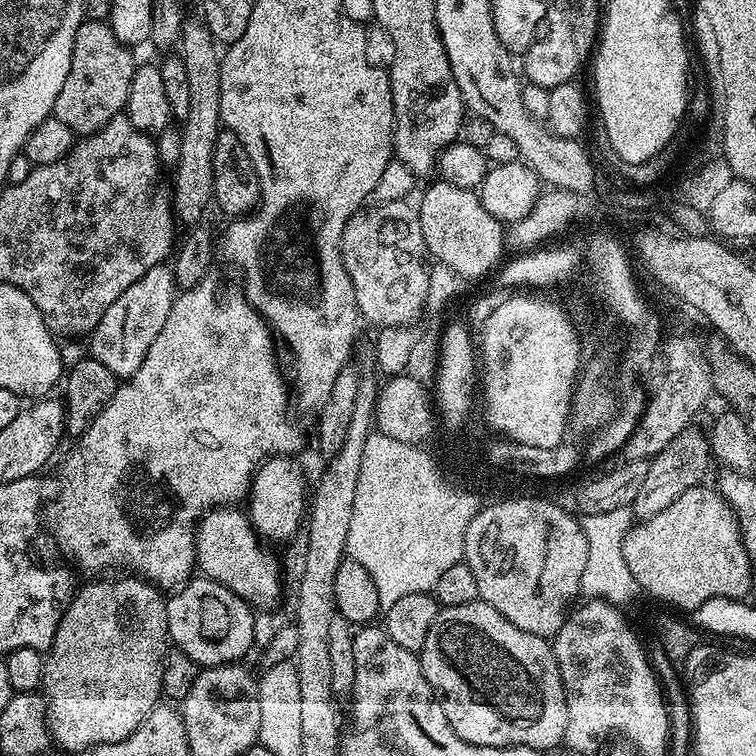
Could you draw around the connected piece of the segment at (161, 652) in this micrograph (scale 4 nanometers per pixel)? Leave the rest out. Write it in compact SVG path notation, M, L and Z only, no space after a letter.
M124 574L121 575L121 580L100 580L104 578L96 578L93 584L88 584L84 589L77 591L73 595L72 599L68 601L68 606L65 608L62 618L58 622L58 630L54 634L54 642L51 648L47 649L46 655L44 656L44 683L42 685L42 695L45 704L48 706L48 731L51 739L56 740L65 748L68 752L84 752L87 753L89 750L96 748L100 744L113 744L118 742L122 738L126 738L130 734L134 734L134 730L138 730L138 726L146 717L150 714L150 710L155 708L157 704L161 703L162 700L162 670L164 669L164 655L168 653L170 647L170 641L168 638L168 623L166 622L166 596L161 589L157 588L155 584L149 584L147 580L135 575L135 574Z

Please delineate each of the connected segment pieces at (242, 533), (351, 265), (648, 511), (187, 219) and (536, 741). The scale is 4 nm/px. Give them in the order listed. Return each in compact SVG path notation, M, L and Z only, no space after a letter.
M217 506L207 511L196 526L196 562L199 571L204 571L201 573L207 579L224 584L256 610L272 608L280 600L280 564L275 554L267 552L263 546L252 521L236 506Z
M407 199L400 201L390 201L386 204L377 203L375 205L376 212L368 212L369 210L361 210L355 216L350 218L350 222L344 231L342 238L342 262L346 266L346 274L350 274L350 282L354 286L354 298L356 299L357 306L360 307L361 317L365 321L369 320L372 324L377 324L377 329L383 330L385 328L398 328L403 329L404 324L412 324L420 316L420 311L425 311L428 302L428 291L430 290L430 257L428 248L424 244L422 238L422 226L420 225L420 214L415 207L409 205Z
M696 426L687 427L666 448L657 451L651 457L643 490L632 505L633 513L639 519L648 519L654 514L661 513L686 490L697 488L705 481L703 478L709 462L712 462L709 437L705 433L703 435Z
M185 19L180 27L178 58L184 64L190 86L190 114L182 121L180 153L174 165L176 186L171 189L173 213L181 225L195 225L204 216L212 200L212 154L214 142L222 130L220 118L220 62L221 49L210 30L199 19Z
M478 599L474 602L466 602L466 606L441 607L440 613L434 618L434 626L430 626L430 634L426 634L426 646L418 654L422 674L426 682L436 693L440 704L444 707L446 718L458 734L466 742L474 746L490 746L491 748L513 748L514 746L530 746L536 748L541 754L547 753L547 748L561 747L564 744L566 734L566 694L564 693L564 683L560 677L560 667L552 653L552 645L547 639L539 637L538 634L527 633L514 626L513 622L508 621L484 600Z

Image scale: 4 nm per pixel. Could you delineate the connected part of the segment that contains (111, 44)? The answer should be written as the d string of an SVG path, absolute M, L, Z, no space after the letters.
M85 19L74 34L74 50L70 58L70 74L58 90L52 111L77 137L97 132L106 122L125 111L130 82L138 67L132 61L129 45L121 42L103 20Z

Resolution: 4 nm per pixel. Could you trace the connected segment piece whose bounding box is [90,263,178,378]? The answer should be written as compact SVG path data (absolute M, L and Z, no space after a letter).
M167 263L154 266L154 270L146 270L146 274L130 286L130 290L106 309L98 326L90 333L91 359L102 362L102 366L106 366L106 370L113 372L117 378L133 376L142 366L146 350L150 350L150 342L154 342L162 326L166 326L166 318L170 318L177 295L176 279Z

